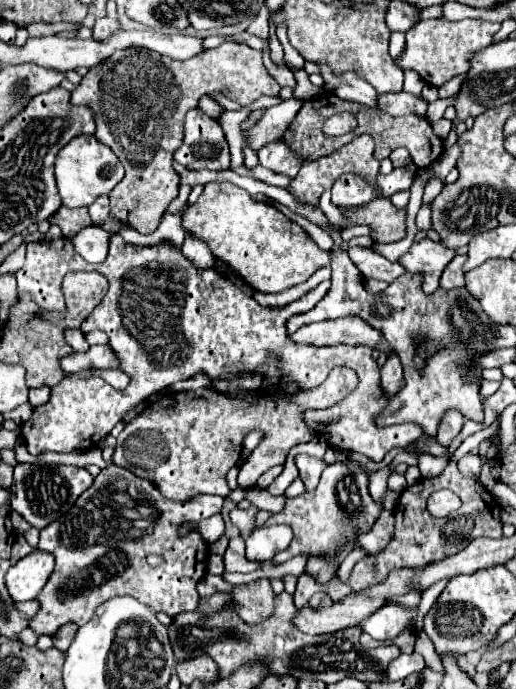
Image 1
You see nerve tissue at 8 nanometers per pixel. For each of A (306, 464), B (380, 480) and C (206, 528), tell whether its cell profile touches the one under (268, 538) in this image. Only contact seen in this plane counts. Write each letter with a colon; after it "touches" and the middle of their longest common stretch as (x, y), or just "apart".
A: apart
B: apart
C: apart

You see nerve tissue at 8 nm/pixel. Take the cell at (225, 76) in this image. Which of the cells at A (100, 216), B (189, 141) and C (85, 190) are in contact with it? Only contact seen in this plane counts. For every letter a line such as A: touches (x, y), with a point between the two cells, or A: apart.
A: touches (111, 215)
B: touches (182, 133)
C: touches (117, 159)

